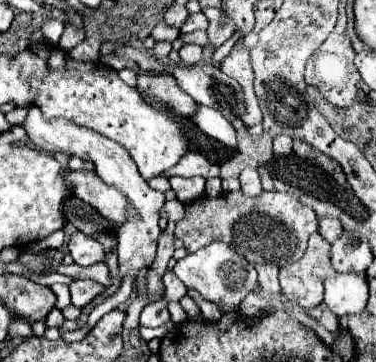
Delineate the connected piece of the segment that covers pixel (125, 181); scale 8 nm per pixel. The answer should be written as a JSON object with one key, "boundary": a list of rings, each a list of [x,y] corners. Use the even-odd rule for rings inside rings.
{"boundary":[[[30,107],[28,109],[28,117],[22,123],[22,127],[26,129],[28,139],[40,147],[46,153],[70,153],[70,155],[78,155],[82,159],[90,159],[96,165],[96,173],[100,179],[104,179],[106,183],[118,187],[130,203],[130,217],[128,221],[118,229],[118,263],[120,263],[120,277],[124,279],[126,275],[130,275],[134,281],[138,279],[140,271],[150,267],[154,257],[156,257],[156,241],[160,235],[160,227],[158,227],[158,219],[160,219],[160,209],[164,207],[164,193],[154,191],[144,179],[142,175],[138,175],[136,163],[130,159],[128,151],[110,141],[108,137],[90,131],[86,127],[80,127],[68,119],[44,119],[44,115],[40,113],[38,107]]]}

